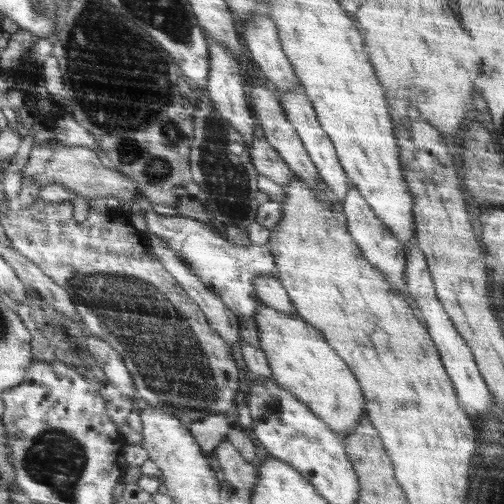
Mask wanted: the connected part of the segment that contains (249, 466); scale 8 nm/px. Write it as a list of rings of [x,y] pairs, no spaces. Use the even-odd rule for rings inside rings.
[[[228,438],[217,449],[217,458],[225,473],[225,483],[244,495],[256,490],[260,458],[257,457],[252,462],[246,462],[243,455],[238,452],[237,446],[232,444],[232,440]]]

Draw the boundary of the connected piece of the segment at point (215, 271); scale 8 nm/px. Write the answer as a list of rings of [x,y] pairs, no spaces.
[[[152,207],[146,208],[146,221],[150,234],[166,240],[186,264],[192,264],[192,270],[204,280],[212,292],[216,292],[222,300],[239,316],[254,316],[258,306],[263,304],[256,295],[254,280],[258,276],[276,277],[276,265],[272,251],[266,245],[239,245],[224,238],[212,230],[212,224],[205,223],[184,215],[166,216],[158,214]]]

